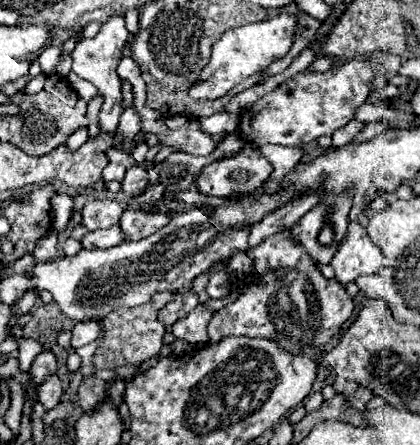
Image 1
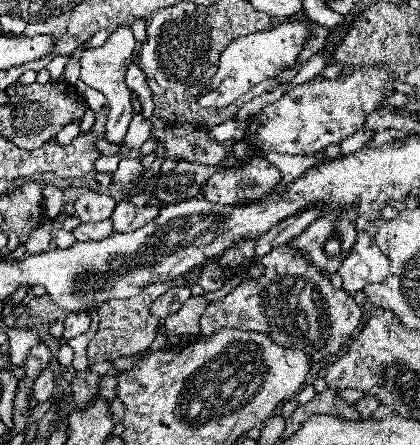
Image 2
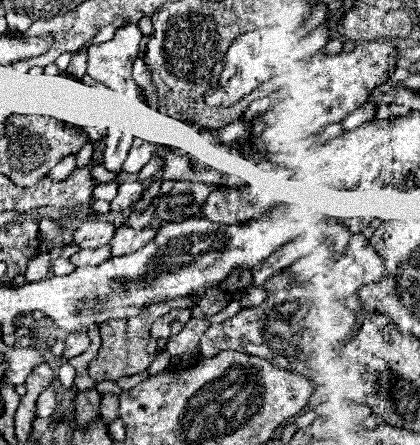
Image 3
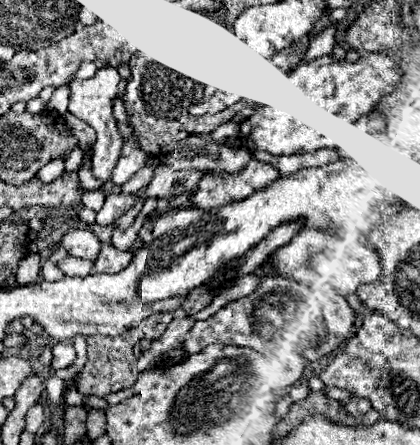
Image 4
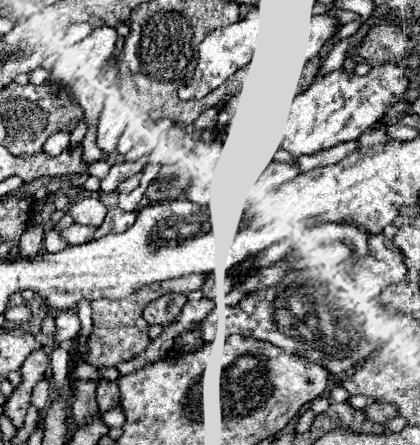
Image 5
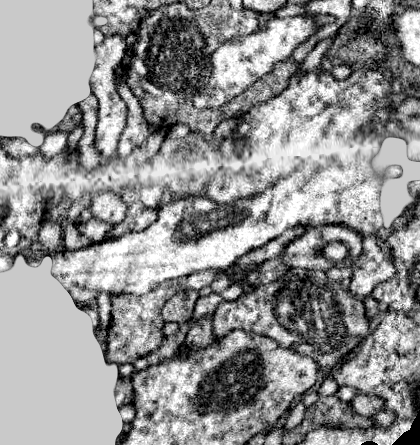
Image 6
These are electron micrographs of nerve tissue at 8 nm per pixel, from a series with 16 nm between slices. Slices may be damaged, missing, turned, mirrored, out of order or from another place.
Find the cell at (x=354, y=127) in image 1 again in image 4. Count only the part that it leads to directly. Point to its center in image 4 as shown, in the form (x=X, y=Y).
(x=374, y=124)

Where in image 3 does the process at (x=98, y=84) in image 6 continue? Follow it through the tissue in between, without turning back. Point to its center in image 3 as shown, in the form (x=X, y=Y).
(x=111, y=63)

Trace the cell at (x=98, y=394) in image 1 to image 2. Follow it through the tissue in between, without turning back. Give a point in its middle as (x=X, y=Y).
(x=86, y=386)

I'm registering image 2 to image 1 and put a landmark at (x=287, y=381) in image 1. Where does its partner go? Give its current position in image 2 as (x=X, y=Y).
(x=279, y=373)

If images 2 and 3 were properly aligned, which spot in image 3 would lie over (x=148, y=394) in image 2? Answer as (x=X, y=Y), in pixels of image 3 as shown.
(x=148, y=414)

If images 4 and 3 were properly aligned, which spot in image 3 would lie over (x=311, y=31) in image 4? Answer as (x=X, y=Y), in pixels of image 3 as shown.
(x=300, y=31)

